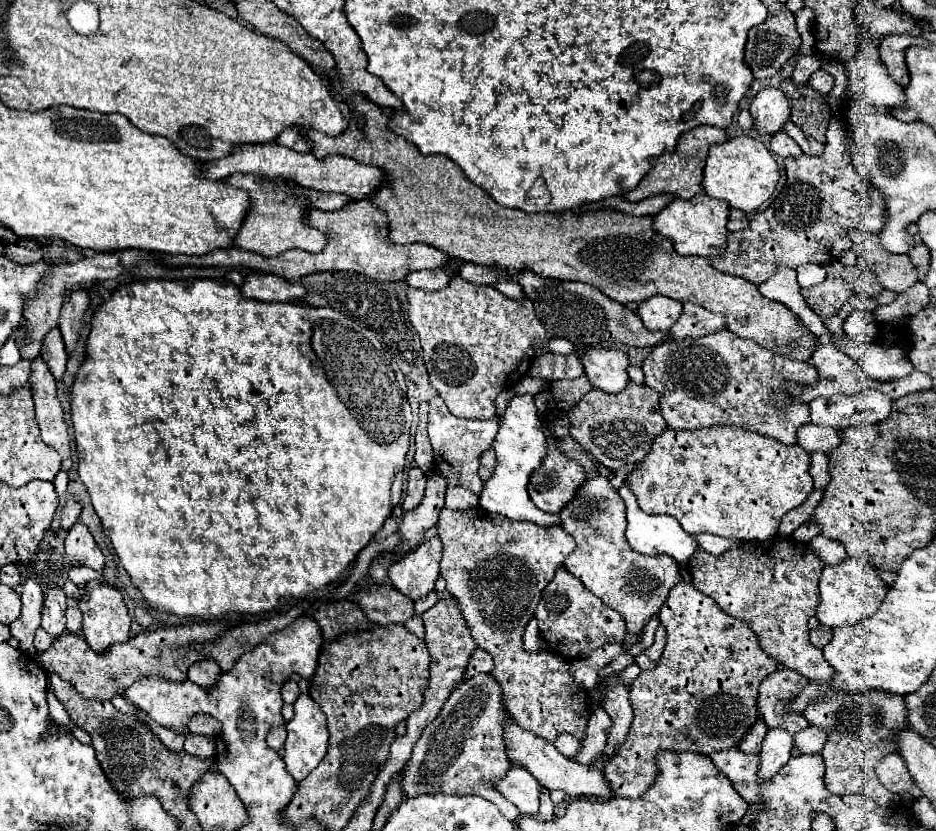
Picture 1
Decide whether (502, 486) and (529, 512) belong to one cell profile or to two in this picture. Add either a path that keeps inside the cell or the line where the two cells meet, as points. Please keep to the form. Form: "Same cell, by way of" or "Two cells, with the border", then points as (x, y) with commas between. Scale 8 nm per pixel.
Same cell, by way of (514, 497)

